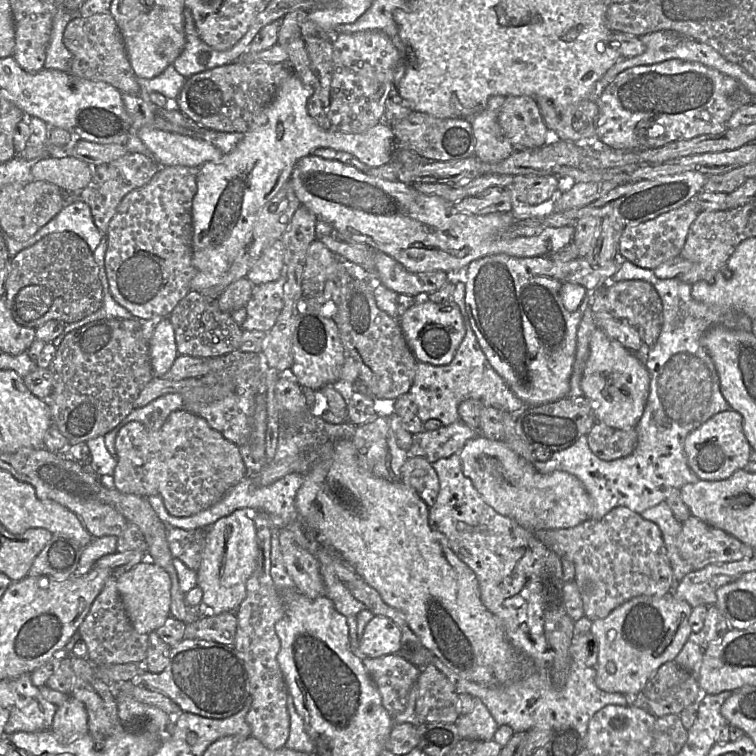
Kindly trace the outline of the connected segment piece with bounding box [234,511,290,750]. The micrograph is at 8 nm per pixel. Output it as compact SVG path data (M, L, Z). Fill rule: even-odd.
M264 511L250 512L255 521L260 555L256 568L247 581L246 597L236 610L237 630L234 647L245 662L249 674L252 705L246 715L246 721L251 729L251 736L266 748L276 750L285 746L290 729L288 690L277 661L280 640L275 632L275 624L284 615L285 604L270 576L270 546L275 521Z

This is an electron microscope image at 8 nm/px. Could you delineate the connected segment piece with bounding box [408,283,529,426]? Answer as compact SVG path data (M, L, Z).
M465 283L456 285L451 300L458 305L464 318L465 337L448 365L434 366L417 363L415 378L408 392L411 401L416 406L415 415L423 423L430 419L437 419L441 422L441 426L448 426L459 420L458 407L467 399L478 400L483 406L493 407L501 412L518 414L526 410L529 406L519 399L495 372L477 341L466 311Z

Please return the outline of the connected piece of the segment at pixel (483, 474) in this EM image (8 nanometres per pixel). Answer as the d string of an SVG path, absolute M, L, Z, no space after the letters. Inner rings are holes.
M478 435L465 443L459 451L463 474L468 477L483 500L500 515L506 516L531 531L574 527L591 518L594 505L582 482L564 471L539 473L511 450L503 441L495 441Z

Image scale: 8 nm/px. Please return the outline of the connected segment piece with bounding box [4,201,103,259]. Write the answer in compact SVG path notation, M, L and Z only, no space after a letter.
M76 201L66 205L53 219L26 241L17 241L4 235L9 258L13 258L18 252L32 246L45 236L61 231L76 233L88 244L91 252L97 248L103 237L94 223L90 206L83 201Z

